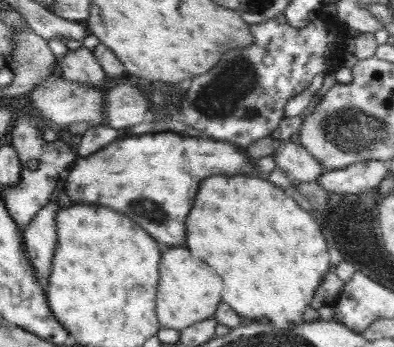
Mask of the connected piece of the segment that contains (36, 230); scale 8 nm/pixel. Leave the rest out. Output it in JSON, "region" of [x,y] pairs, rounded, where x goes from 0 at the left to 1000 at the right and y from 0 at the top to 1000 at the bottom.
{"region":[[[127,582],[104,599],[84,634],[56,663],[66,729],[89,769],[89,793],[114,833],[122,824],[129,784],[129,746],[145,709],[145,657],[140,657],[140,614],[150,594]]]}

